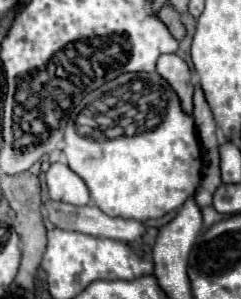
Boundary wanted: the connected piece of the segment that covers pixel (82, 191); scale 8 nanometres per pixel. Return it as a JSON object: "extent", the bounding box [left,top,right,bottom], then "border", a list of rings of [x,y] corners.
{"extent":[45,162,89,206],"border":[[[55,162],[45,174],[45,182],[49,188],[49,196],[59,202],[75,204],[75,206],[85,206],[89,204],[89,190],[85,182],[65,164]]]}

